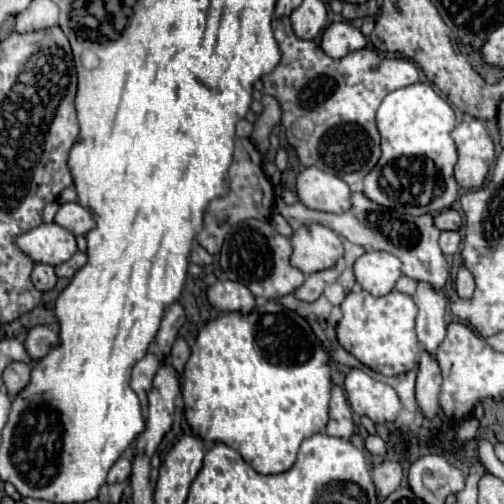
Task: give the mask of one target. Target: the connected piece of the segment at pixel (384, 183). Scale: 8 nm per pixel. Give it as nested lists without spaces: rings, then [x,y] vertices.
[[[415,82],[387,94],[377,110],[383,154],[363,182],[367,198],[401,214],[437,214],[449,208],[459,194],[453,176],[457,148],[451,130],[455,126],[457,118],[453,108],[429,84]]]

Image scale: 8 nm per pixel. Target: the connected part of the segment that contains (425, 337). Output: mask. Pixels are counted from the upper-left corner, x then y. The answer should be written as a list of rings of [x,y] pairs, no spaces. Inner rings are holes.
[[[417,282],[417,292],[413,294],[413,300],[419,308],[419,314],[417,314],[419,342],[423,344],[423,348],[427,352],[433,354],[445,338],[447,298],[443,294],[439,294],[431,284]]]

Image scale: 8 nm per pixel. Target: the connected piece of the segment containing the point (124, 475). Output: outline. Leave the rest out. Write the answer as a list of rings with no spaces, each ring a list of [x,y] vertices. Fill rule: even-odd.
[[[121,456],[113,468],[109,470],[109,478],[107,478],[107,484],[115,484],[115,482],[125,482],[131,474],[131,460],[127,460],[125,456]]]

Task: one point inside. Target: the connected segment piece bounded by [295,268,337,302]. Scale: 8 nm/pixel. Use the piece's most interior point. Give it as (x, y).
(312, 288)

